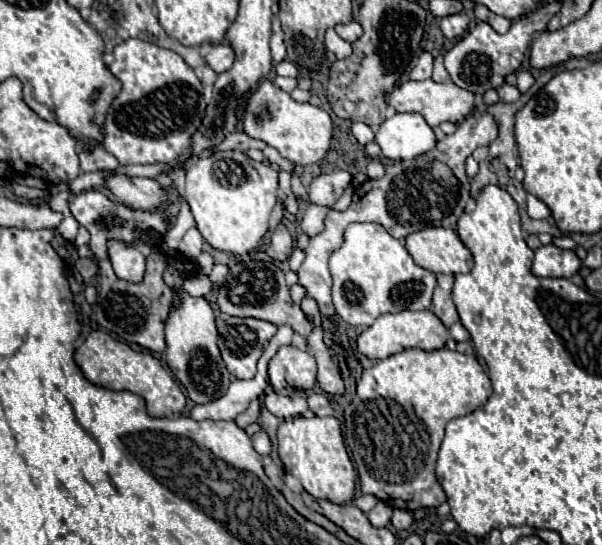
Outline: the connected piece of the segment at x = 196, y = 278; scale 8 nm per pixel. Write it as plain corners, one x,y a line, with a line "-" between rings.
196,273
185,279
183,289
193,297
204,297
212,290
212,282
208,276

